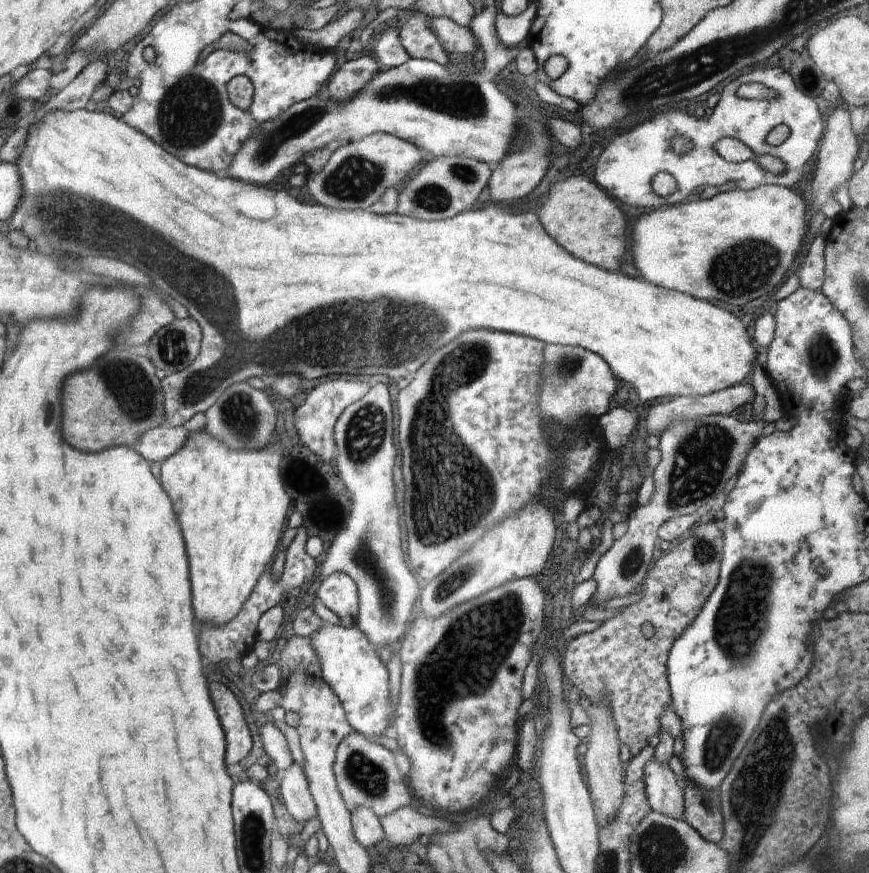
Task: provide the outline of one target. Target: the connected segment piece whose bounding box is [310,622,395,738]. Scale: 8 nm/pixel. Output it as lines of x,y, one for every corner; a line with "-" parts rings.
326,622
320,626
320,630
316,630
316,634
310,636
310,640
312,648
316,650
316,658
320,660
320,674
342,702
348,724
365,737
384,735
390,724
390,716
395,712
388,698
389,672
364,632
357,626
344,628

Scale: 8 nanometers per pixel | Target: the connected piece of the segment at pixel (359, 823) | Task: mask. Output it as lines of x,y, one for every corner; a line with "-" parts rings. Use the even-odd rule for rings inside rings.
358,806
351,812
351,823
356,842
359,842
364,850
377,846
385,839
380,819
366,806

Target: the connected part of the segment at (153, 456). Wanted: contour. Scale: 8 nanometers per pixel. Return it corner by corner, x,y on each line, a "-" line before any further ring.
164,424
143,432
139,444
133,446
133,449
149,462
163,461
176,454
184,446
184,442
188,440
190,433
184,426

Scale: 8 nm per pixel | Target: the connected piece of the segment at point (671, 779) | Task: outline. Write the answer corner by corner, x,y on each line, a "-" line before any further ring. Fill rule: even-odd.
654,759
646,762
644,782
651,810
676,820
683,820
683,786
669,766
664,766

